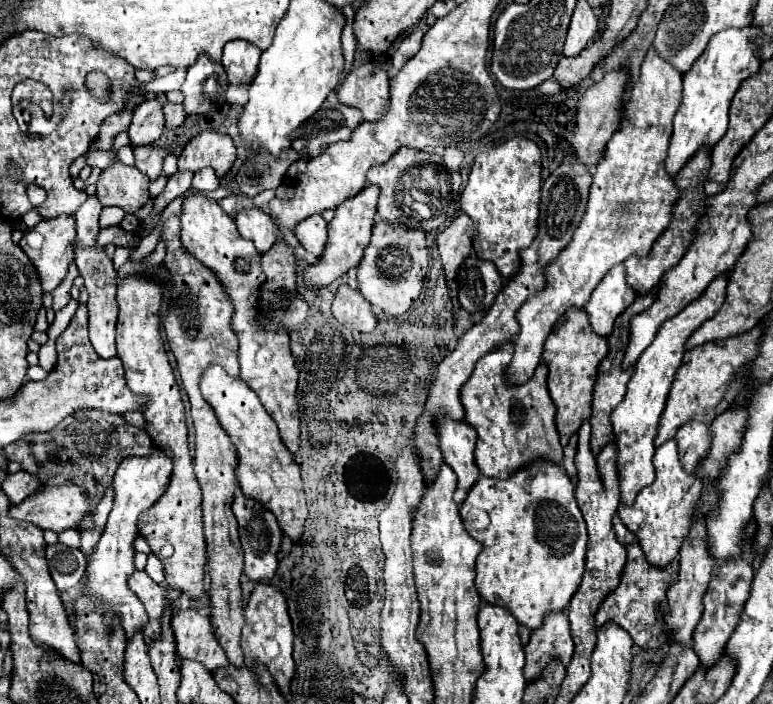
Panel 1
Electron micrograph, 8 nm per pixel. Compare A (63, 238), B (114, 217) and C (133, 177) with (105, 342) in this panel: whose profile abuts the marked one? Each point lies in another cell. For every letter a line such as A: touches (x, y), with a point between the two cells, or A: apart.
A: touches (75, 238)
B: touches (98, 218)
C: touches (99, 200)

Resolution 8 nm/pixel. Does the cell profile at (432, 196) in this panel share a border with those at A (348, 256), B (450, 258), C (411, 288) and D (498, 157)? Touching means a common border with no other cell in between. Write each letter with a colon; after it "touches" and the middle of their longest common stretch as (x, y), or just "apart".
A: touches (378, 197)
B: touches (454, 217)
C: touches (401, 224)
D: touches (458, 201)

